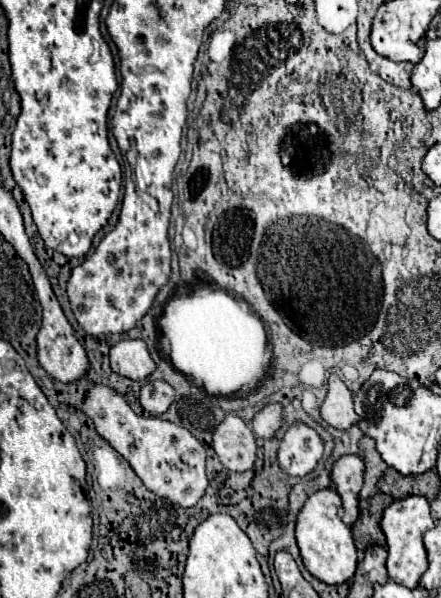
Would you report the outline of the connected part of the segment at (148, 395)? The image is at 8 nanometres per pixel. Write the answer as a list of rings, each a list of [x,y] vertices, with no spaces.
[[[164,380],[148,382],[140,390],[140,404],[152,416],[164,414],[172,402],[174,402],[174,388]]]

